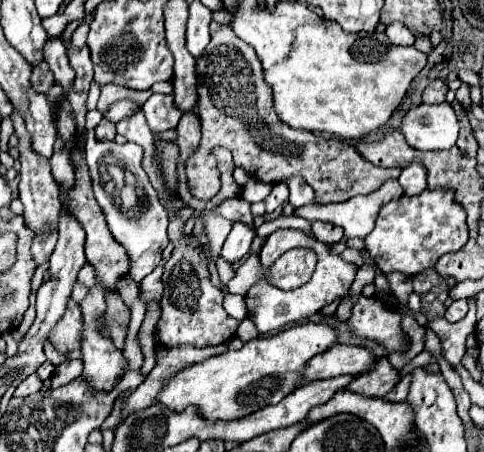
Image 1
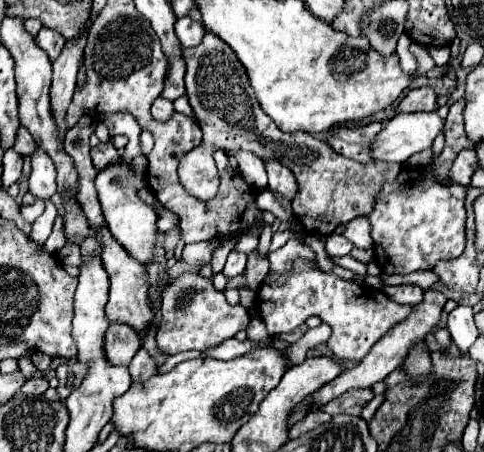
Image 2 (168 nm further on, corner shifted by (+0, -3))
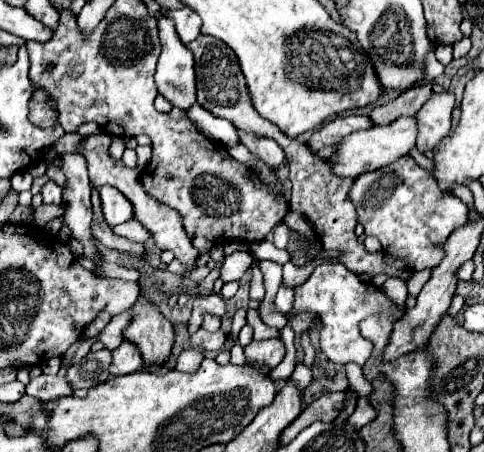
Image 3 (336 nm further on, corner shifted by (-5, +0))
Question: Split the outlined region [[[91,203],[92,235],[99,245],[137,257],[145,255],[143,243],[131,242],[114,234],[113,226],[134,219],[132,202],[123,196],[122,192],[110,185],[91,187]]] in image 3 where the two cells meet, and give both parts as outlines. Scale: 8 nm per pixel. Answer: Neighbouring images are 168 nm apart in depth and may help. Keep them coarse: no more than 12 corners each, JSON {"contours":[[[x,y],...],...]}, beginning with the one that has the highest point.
{"contours":[[[99,187],[111,227],[134,219],[132,202],[117,188]],[[91,187],[92,235],[106,249],[137,257],[143,243],[116,236],[106,223],[99,187]]]}

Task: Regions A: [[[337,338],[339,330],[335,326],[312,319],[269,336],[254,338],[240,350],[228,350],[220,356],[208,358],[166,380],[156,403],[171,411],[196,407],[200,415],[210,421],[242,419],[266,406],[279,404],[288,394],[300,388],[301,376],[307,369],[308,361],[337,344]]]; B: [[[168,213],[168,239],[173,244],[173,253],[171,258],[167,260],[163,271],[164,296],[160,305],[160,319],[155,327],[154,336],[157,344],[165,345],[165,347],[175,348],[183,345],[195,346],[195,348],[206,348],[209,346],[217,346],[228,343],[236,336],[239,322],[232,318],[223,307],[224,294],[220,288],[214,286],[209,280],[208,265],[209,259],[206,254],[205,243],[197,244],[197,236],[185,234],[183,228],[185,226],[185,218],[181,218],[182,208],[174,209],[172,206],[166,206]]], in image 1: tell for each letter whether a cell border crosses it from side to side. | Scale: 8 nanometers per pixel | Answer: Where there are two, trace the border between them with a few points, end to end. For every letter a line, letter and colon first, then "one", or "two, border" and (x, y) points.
A: one
B: one

